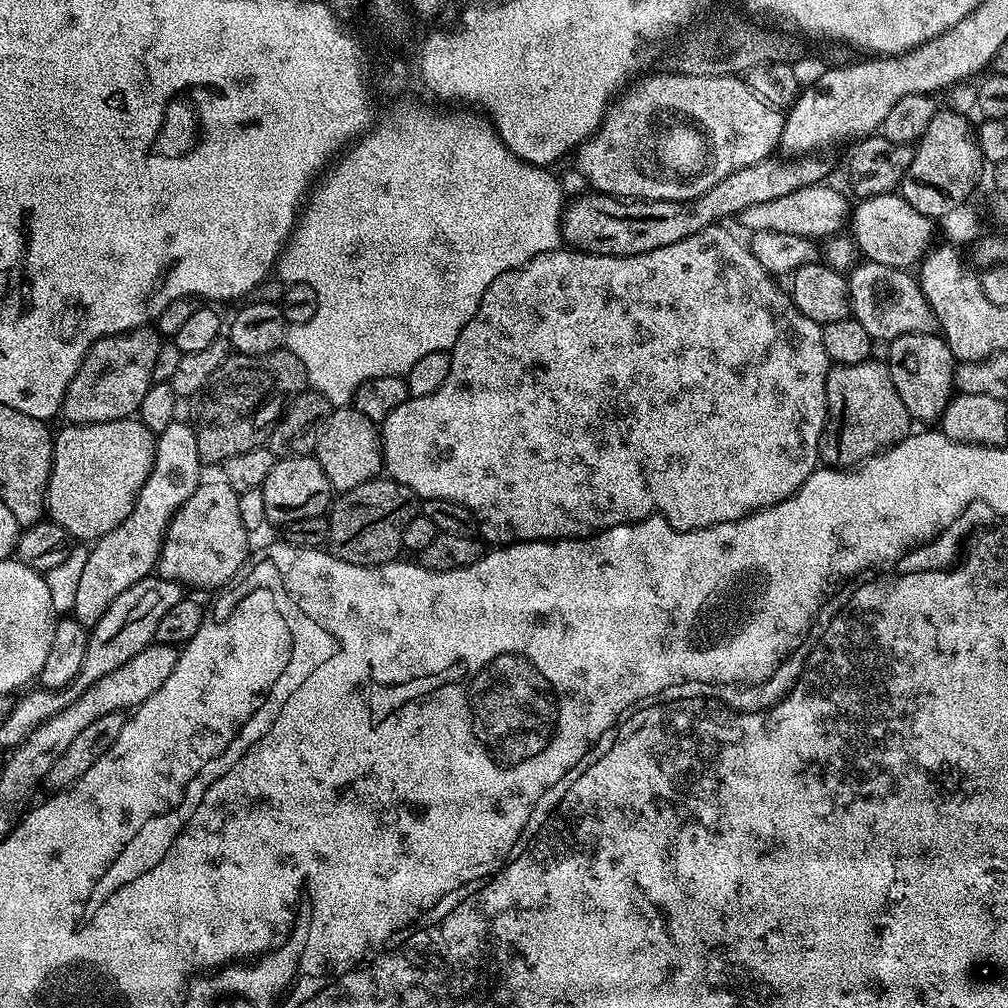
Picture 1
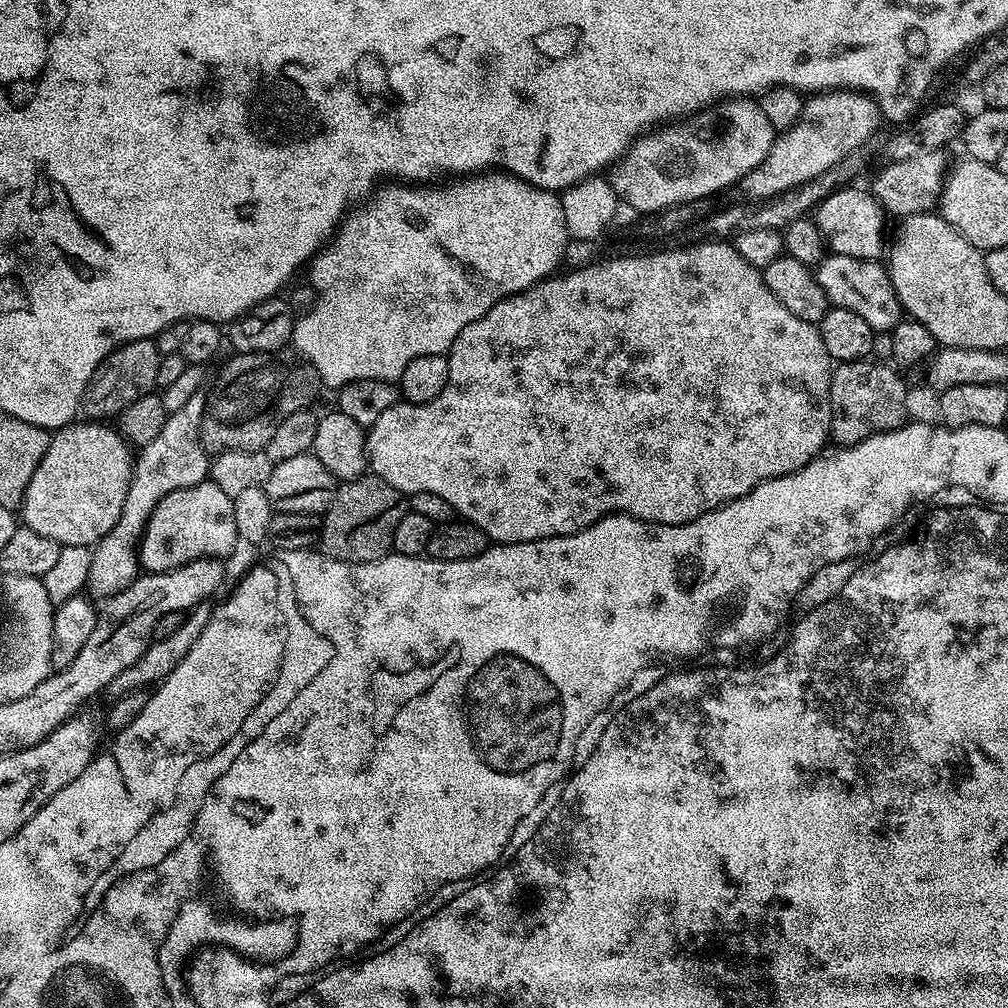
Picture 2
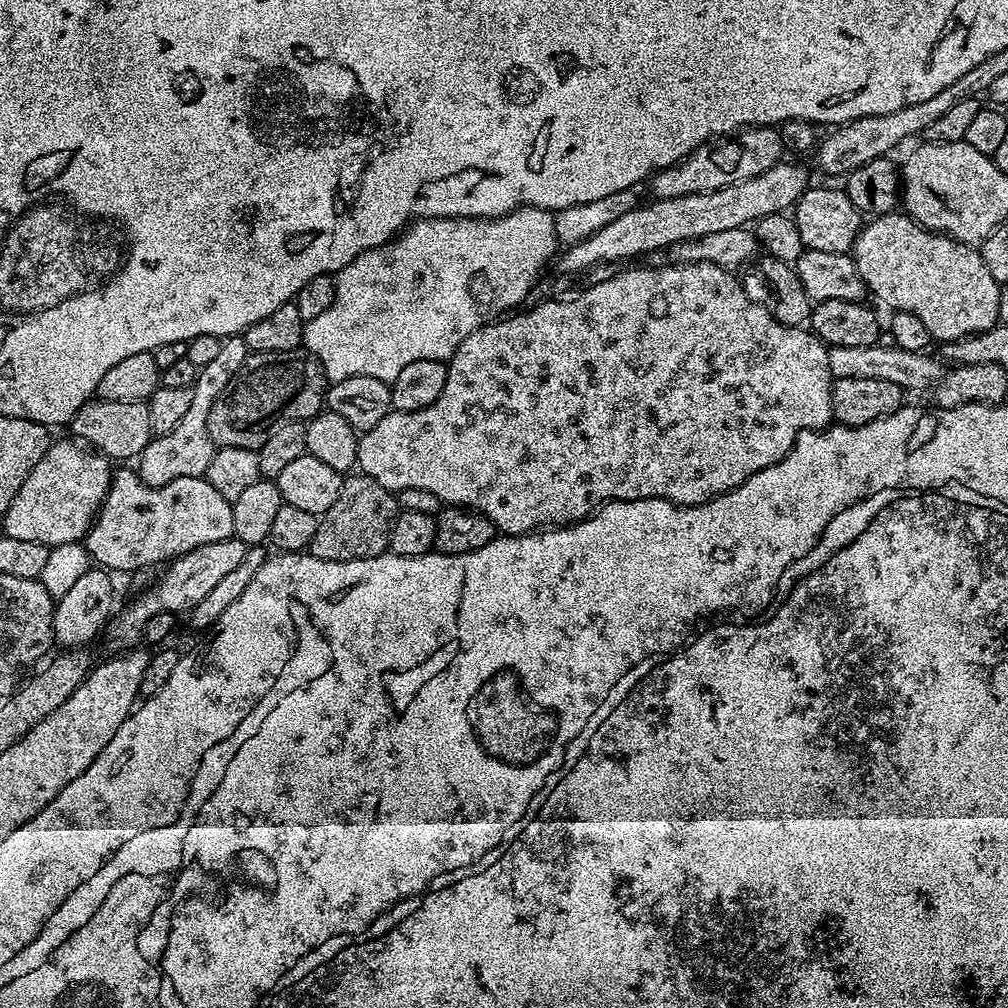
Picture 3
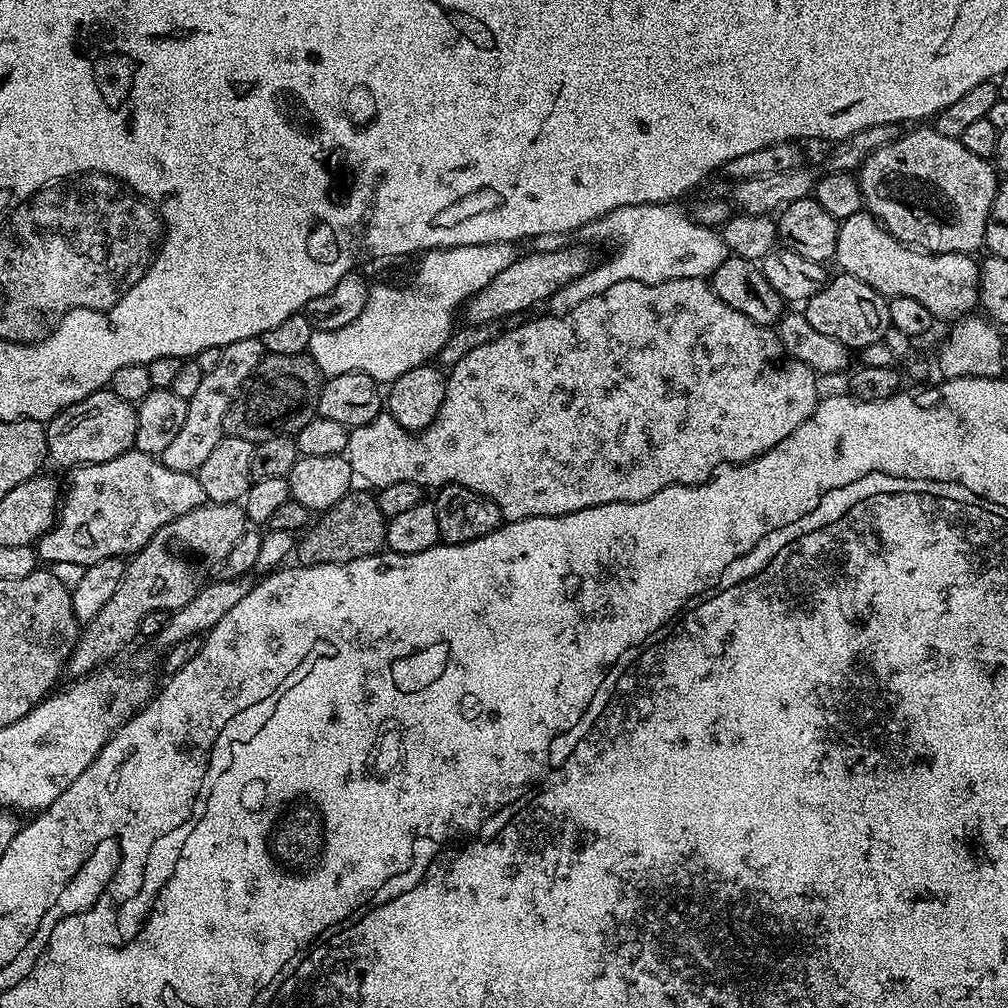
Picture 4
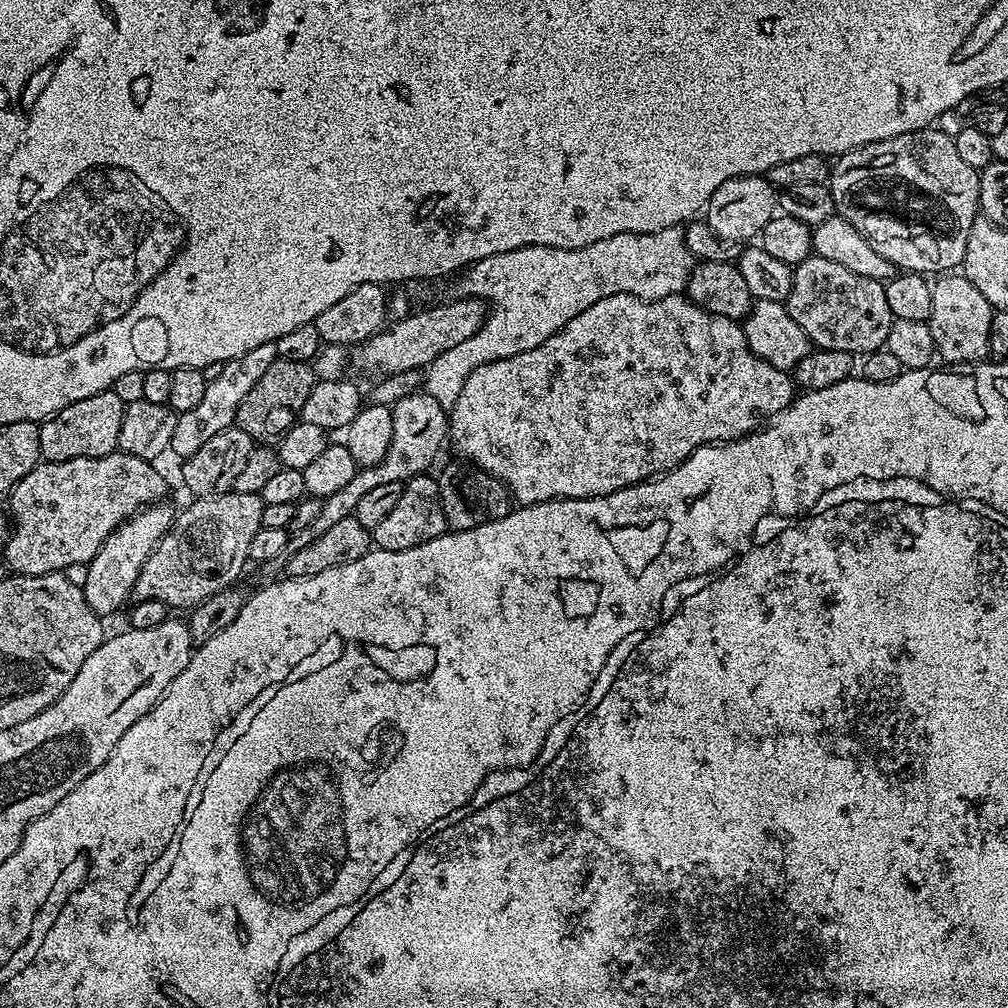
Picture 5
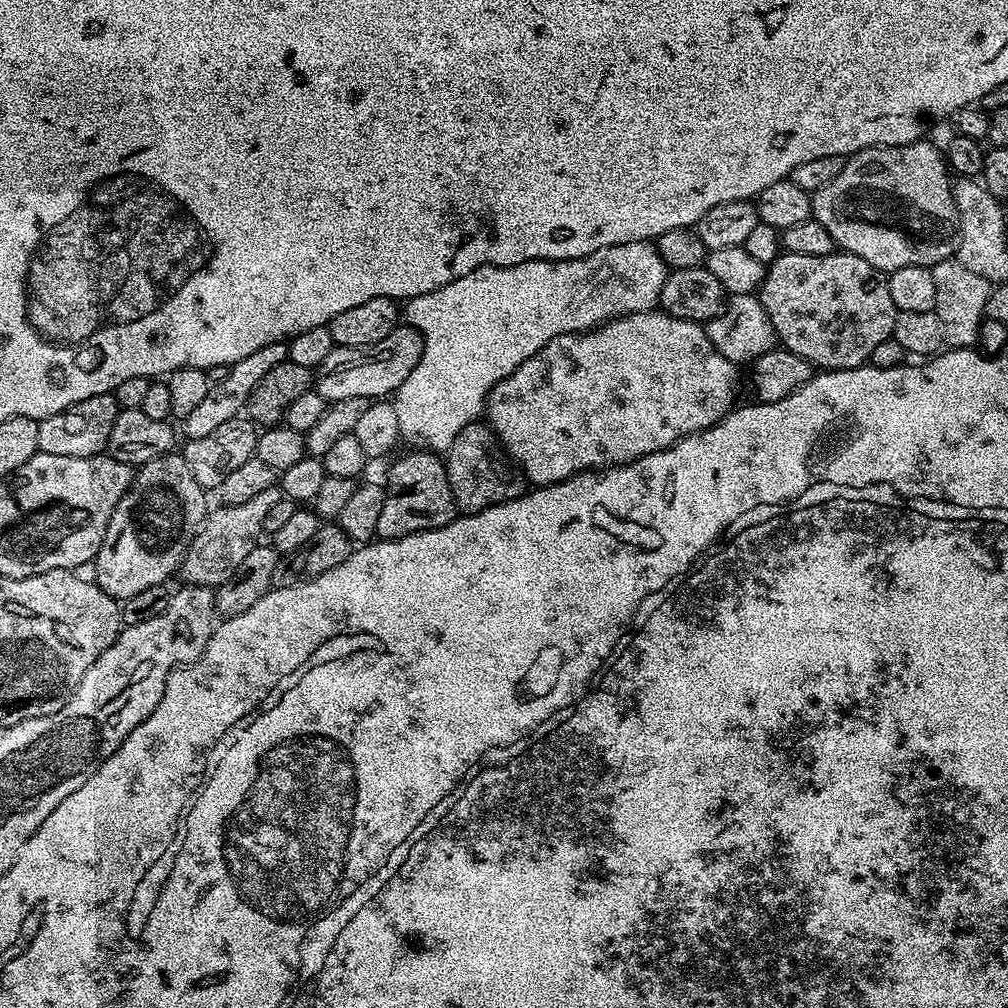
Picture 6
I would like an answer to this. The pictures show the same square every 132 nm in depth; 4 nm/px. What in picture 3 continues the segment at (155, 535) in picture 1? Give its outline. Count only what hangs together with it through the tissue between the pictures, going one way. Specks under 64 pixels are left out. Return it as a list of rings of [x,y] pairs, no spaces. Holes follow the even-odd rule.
[[[243,335],[225,336],[218,346],[218,354],[205,368],[199,369],[196,382],[192,385],[194,402],[190,402],[190,411],[164,436],[156,436],[145,446],[138,457],[138,471],[142,482],[157,488],[166,486],[166,482],[174,482],[174,478],[183,476],[204,476],[210,466],[210,458],[216,452],[217,445],[213,444],[208,433],[210,406],[216,401],[216,396],[226,390],[226,382],[238,374],[238,370],[246,362],[249,350]]]

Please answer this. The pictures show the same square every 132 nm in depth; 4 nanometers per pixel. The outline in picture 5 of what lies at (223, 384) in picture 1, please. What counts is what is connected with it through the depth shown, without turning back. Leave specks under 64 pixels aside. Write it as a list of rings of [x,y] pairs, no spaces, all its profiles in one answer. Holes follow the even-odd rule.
[[[278,358],[274,362],[274,366],[269,366],[266,370],[266,374],[262,374],[262,378],[259,382],[254,382],[250,394],[246,394],[246,398],[242,398],[242,406],[238,406],[235,427],[246,430],[246,434],[250,434],[253,441],[275,441],[284,435],[286,429],[292,427],[293,424],[300,420],[302,406],[306,406],[306,397],[310,394],[310,390],[314,390],[317,379],[316,369],[311,363],[286,362]]]

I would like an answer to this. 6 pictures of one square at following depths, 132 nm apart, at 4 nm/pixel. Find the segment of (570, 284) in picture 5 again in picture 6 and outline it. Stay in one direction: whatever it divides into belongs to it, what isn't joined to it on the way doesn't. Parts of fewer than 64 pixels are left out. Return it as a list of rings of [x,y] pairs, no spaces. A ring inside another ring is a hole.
[[[639,240],[638,242],[606,246],[602,250],[594,250],[594,254],[586,254],[582,258],[574,258],[573,260],[531,260],[514,266],[483,264],[478,270],[470,270],[470,274],[462,274],[462,278],[454,278],[454,282],[446,282],[446,286],[438,286],[438,290],[430,290],[430,294],[418,294],[414,298],[410,298],[403,305],[402,320],[407,327],[420,332],[420,337],[424,339],[424,345],[422,346],[422,358],[418,358],[418,366],[414,366],[414,370],[410,370],[410,378],[406,378],[406,382],[402,382],[402,386],[396,389],[394,399],[391,401],[394,406],[394,414],[398,414],[401,437],[417,440],[420,443],[417,445],[437,454],[447,453],[448,448],[454,442],[454,438],[458,438],[462,429],[481,419],[488,403],[488,395],[492,393],[492,387],[498,382],[502,382],[502,378],[514,374],[514,370],[518,370],[518,366],[522,366],[522,362],[526,362],[526,358],[538,354],[538,350],[542,350],[542,346],[546,346],[546,342],[550,342],[562,334],[589,332],[592,328],[598,328],[608,320],[614,320],[618,316],[653,311],[660,303],[662,286],[666,282],[669,271],[668,265],[662,262],[655,243]]]

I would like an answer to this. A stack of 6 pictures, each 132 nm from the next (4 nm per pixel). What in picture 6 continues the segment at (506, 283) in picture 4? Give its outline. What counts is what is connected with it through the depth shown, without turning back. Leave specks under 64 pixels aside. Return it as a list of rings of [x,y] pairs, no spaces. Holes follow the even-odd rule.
[[[397,326],[390,334],[386,334],[386,338],[382,338],[382,342],[374,342],[365,348],[337,346],[333,348],[330,358],[326,358],[326,362],[322,362],[315,373],[314,391],[322,394],[322,398],[326,402],[335,402],[346,398],[366,398],[372,402],[377,398],[391,397],[396,389],[402,386],[402,382],[406,382],[406,378],[410,378],[410,370],[414,370],[414,366],[418,366],[418,358],[422,358],[423,345],[424,339],[420,337],[418,330],[407,326]]]

